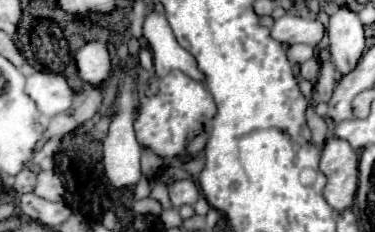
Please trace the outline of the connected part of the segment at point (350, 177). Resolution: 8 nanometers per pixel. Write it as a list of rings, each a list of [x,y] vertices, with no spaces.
[[[333,122],[329,124],[329,138],[321,152],[321,172],[327,176],[327,186],[323,188],[325,200],[337,210],[343,212],[353,204],[357,192],[357,154],[347,146],[347,142],[339,142],[333,136]]]

